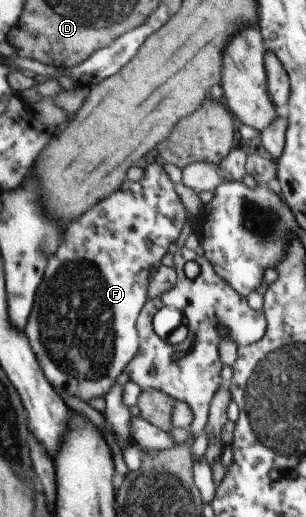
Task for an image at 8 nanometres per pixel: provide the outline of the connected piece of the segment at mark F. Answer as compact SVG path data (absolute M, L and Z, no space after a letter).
M149 164L144 168L144 174L138 182L132 182L125 179L118 190L112 191L106 199L99 200L95 206L89 208L82 216L70 221L66 230L63 231L62 242L60 248L55 252L54 256L50 256L47 260L46 268L41 283L35 290L35 295L31 304L29 315L27 316L25 325L22 328L28 344L44 372L46 380L52 386L60 386L72 396L77 396L88 404L88 400L95 396L104 396L108 389L115 382L116 377L125 370L132 358L138 354L139 337L137 329L138 316L142 313L143 304L147 302L147 284L151 279L151 271L156 270L160 264L160 258L168 252L170 243L178 238L182 226L187 219L187 212L185 211L182 201L178 198L173 187L173 182L167 177L163 171L163 167L154 164Z

